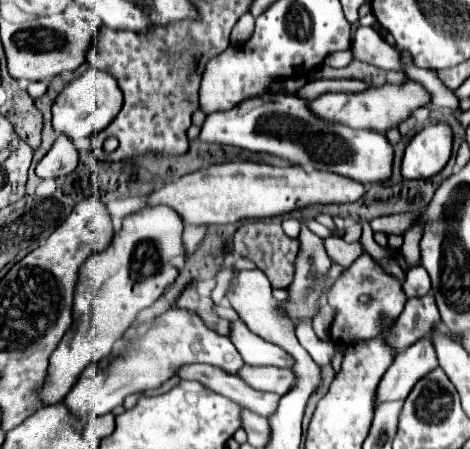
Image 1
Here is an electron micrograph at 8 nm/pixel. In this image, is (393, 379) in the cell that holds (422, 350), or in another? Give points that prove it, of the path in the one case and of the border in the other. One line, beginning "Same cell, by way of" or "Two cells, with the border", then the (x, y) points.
Same cell, by way of (393, 375)

